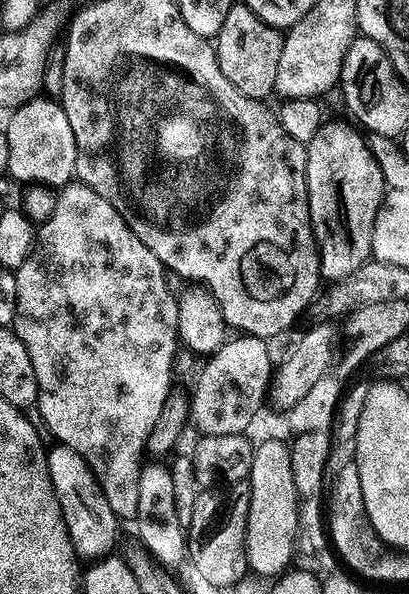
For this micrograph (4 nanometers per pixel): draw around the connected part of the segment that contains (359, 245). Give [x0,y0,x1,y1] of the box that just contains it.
[305,120,388,279]

